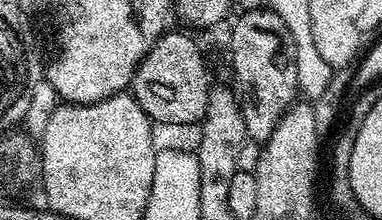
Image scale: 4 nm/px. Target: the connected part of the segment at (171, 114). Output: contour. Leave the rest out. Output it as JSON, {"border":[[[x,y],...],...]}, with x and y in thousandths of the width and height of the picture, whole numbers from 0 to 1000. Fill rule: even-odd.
{"border":[[[435,141],[369,273],[348,341],[343,427],[393,550],[408,559],[513,564],[537,532],[552,368],[526,218],[492,164],[497,150]]]}

